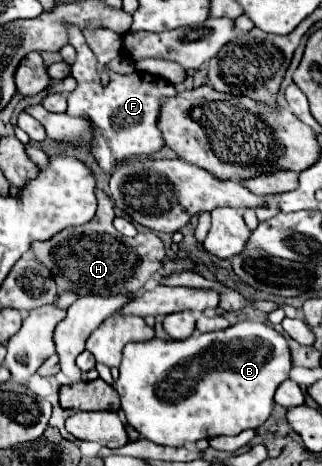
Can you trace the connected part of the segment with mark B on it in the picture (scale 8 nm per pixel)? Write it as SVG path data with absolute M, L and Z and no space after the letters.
M244 320L218 332L194 332L186 340L144 340L124 346L116 392L128 424L146 440L162 446L186 446L202 438L236 436L242 430L262 426L272 408L276 388L288 380L292 368L288 342L272 326L264 322Z

